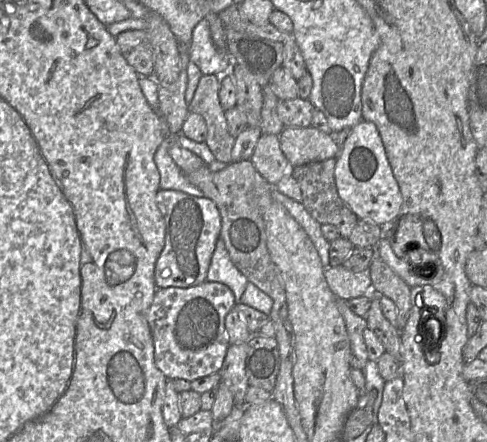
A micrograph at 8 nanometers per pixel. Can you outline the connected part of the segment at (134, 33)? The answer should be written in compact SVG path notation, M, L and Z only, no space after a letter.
M127 30L115 37L121 54L140 76L153 77L154 58L145 30Z

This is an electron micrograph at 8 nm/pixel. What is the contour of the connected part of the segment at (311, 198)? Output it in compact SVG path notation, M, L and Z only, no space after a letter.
M336 158L311 162L296 166L292 176L299 184L302 193L302 204L307 212L320 224L331 224L337 227L340 237L349 238L359 218L340 198L335 183Z

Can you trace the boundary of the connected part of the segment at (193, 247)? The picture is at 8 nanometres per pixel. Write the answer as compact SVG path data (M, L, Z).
M163 189L157 192L156 203L165 219L165 243L155 265L157 288L188 288L205 282L221 231L221 216L217 206L204 196Z

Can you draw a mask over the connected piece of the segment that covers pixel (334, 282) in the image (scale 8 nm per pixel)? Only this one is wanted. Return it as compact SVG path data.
M342 265L331 266L324 269L324 278L338 299L358 298L372 291L372 281L367 271L353 272Z

